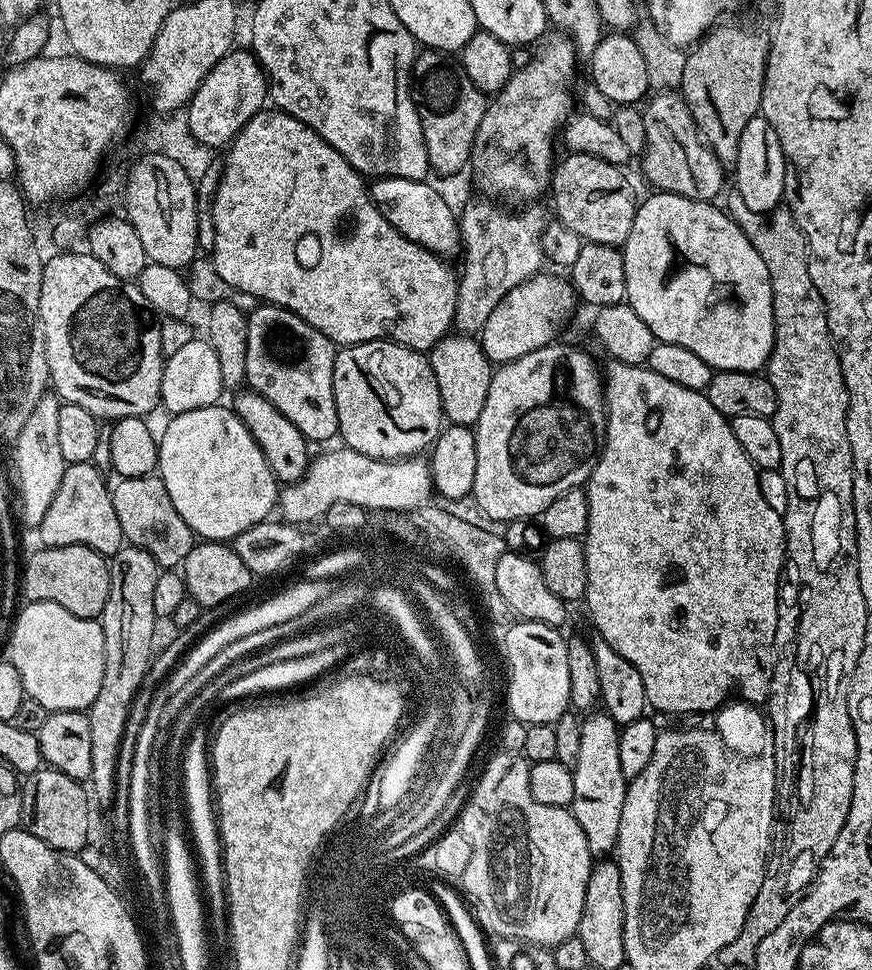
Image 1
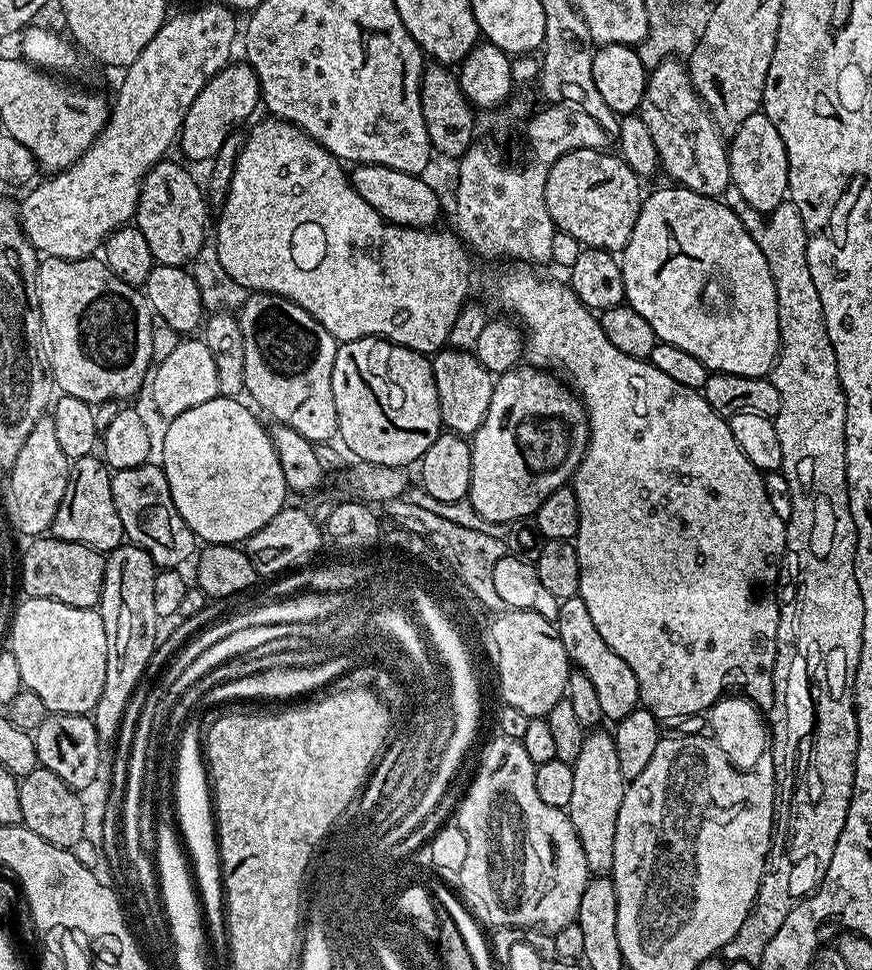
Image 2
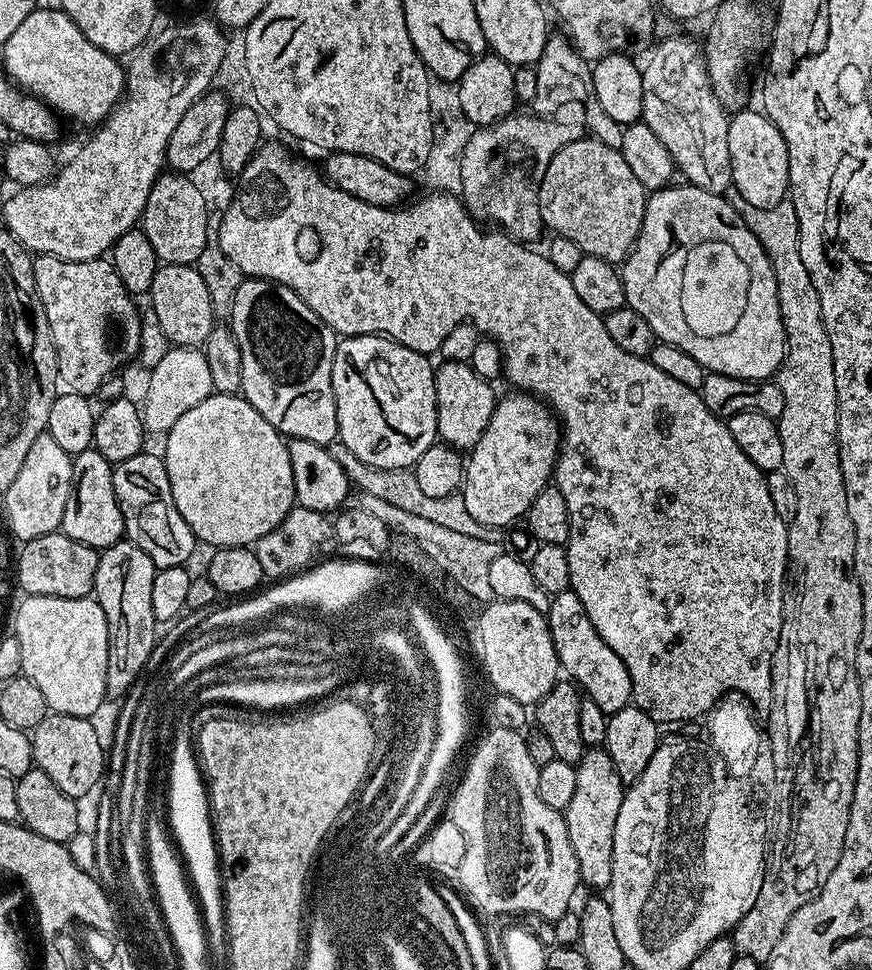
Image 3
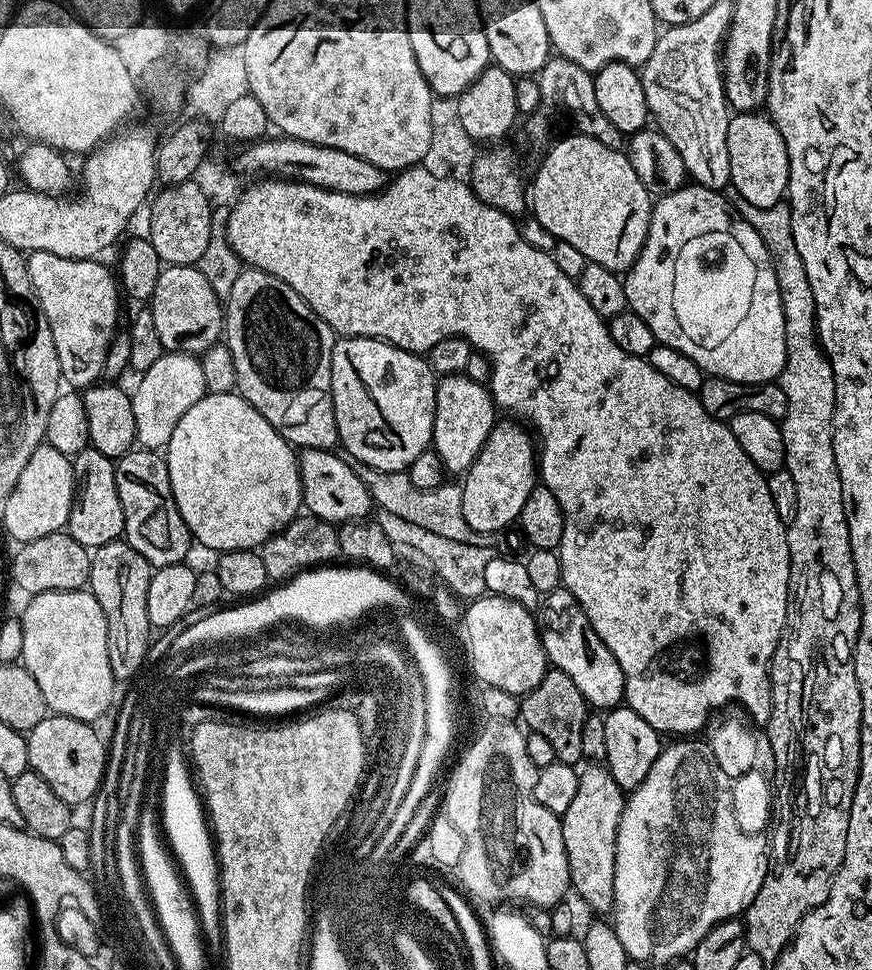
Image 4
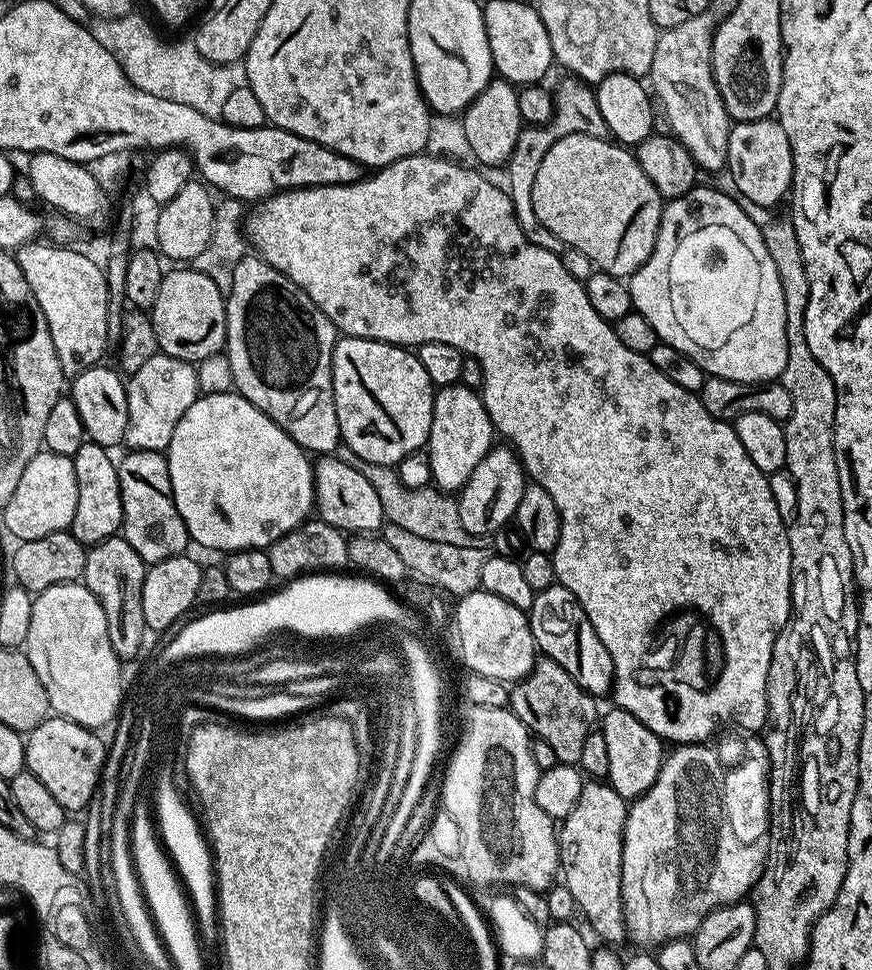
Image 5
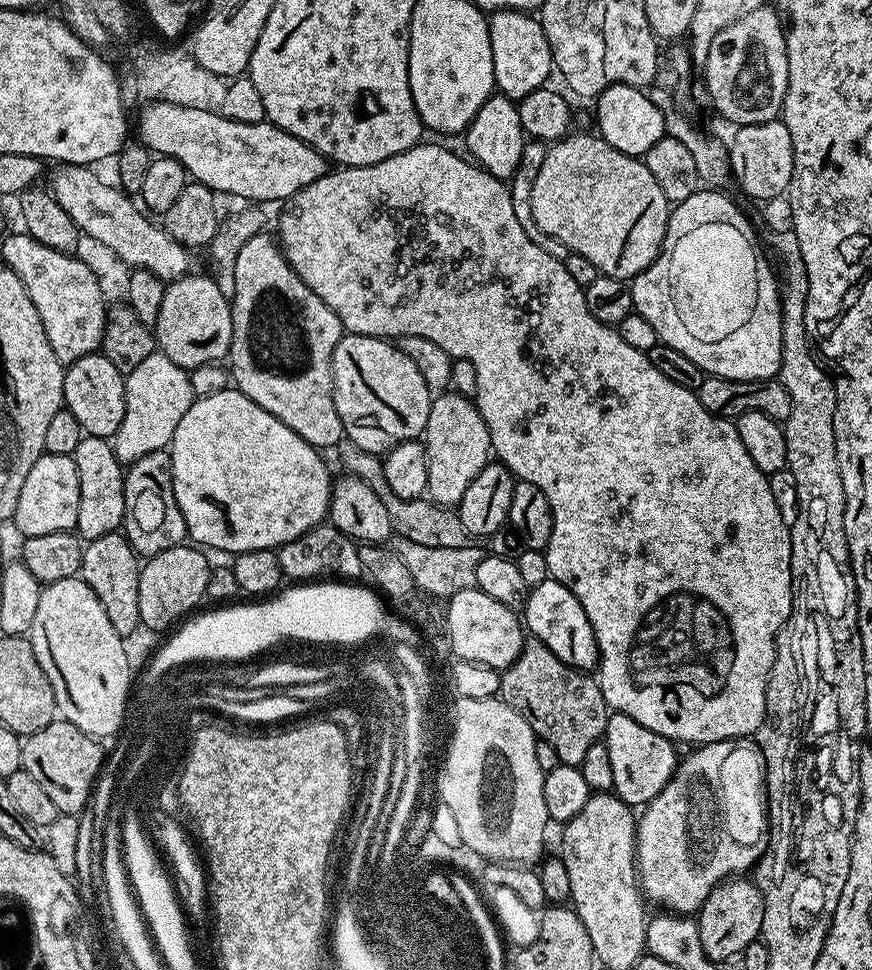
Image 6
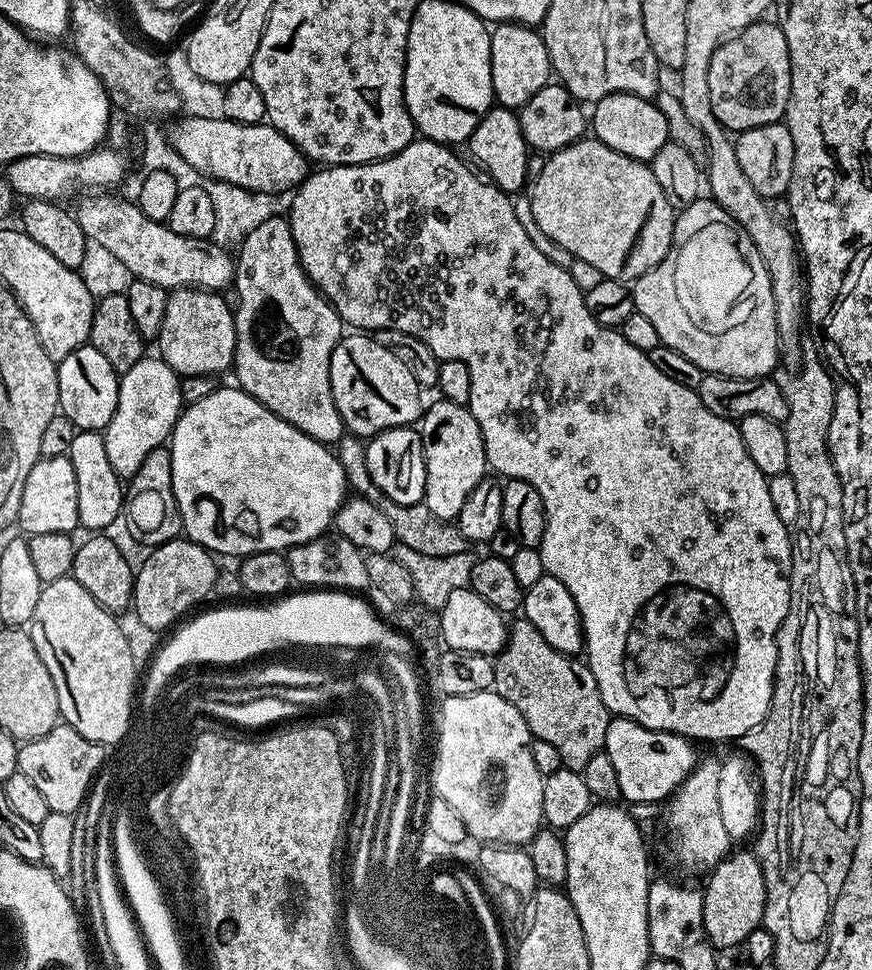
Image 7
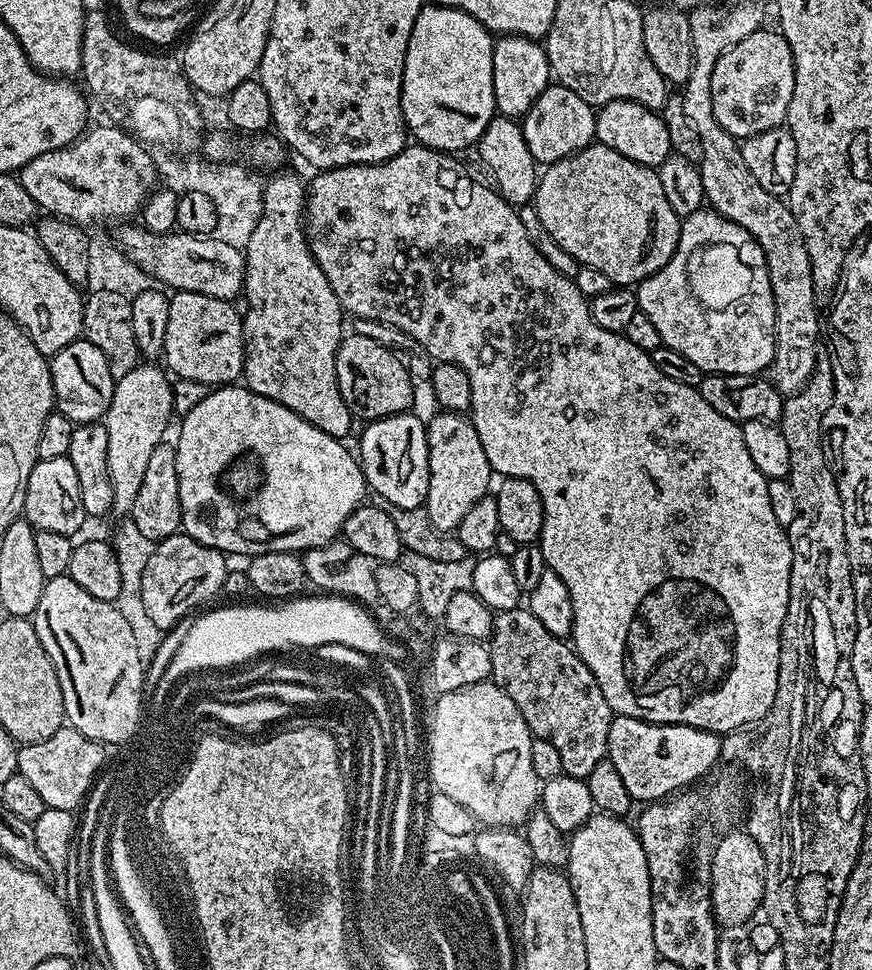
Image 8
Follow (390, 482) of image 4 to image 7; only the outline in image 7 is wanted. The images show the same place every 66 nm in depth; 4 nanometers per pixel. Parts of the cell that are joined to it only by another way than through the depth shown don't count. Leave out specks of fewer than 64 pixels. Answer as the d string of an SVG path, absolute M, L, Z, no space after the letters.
M348 438L343 441L343 448L344 452L341 451L339 457L340 461L344 463L345 472L348 473L349 485L359 495L365 496L370 502L374 502L374 506L378 506L378 510L382 510L382 514L386 514L386 518L390 518L390 526L394 526L394 534L399 543L410 546L410 550L418 550L418 554L434 554L434 558L442 558L446 554L462 554L469 551L470 541L465 538L462 530L453 521L440 520L434 514L430 514L430 510L423 502L419 504L399 504L394 502L374 483L370 478L364 461L365 445L363 443Z

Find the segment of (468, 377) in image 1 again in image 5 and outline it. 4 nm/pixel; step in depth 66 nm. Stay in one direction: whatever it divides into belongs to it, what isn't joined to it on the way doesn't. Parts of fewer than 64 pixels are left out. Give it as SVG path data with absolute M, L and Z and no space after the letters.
M451 384L445 388L436 388L432 397L432 421L430 434L426 445L428 465L432 471L431 483L441 492L449 494L459 493L464 483L474 474L474 466L486 458L486 454L494 446L494 429L490 422L490 414L484 405L484 397L475 388L468 388L465 384Z

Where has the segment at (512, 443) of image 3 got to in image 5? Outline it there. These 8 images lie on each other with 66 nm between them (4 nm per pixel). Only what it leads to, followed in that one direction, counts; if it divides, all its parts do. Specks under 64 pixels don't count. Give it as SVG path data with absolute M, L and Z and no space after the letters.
M493 446L474 466L474 474L464 483L458 493L460 505L458 514L462 514L462 526L475 536L491 537L503 524L509 523L518 510L518 501L522 498L522 490L526 483L524 465L511 447Z

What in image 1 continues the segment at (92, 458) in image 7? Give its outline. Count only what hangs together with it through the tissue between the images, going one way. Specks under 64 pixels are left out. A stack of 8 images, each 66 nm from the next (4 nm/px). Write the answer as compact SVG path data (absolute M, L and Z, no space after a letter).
M91 462L65 467L62 486L58 486L58 494L54 494L54 502L50 502L50 510L46 510L46 518L42 518L38 529L43 547L90 546L90 550L98 550L105 558L111 558L119 548L125 547L122 522L118 522L110 484L104 478L105 473Z

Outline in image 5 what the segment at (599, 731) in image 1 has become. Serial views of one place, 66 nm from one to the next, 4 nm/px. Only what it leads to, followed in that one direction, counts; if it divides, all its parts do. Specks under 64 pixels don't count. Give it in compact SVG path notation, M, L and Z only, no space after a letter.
M589 779L582 786L582 798L578 798L574 810L570 810L570 814L566 814L566 818L558 824L562 883L568 887L570 894L574 894L579 915L588 919L589 926L608 946L620 946L626 940L622 902L622 846L629 807L629 801L623 800L611 784Z

